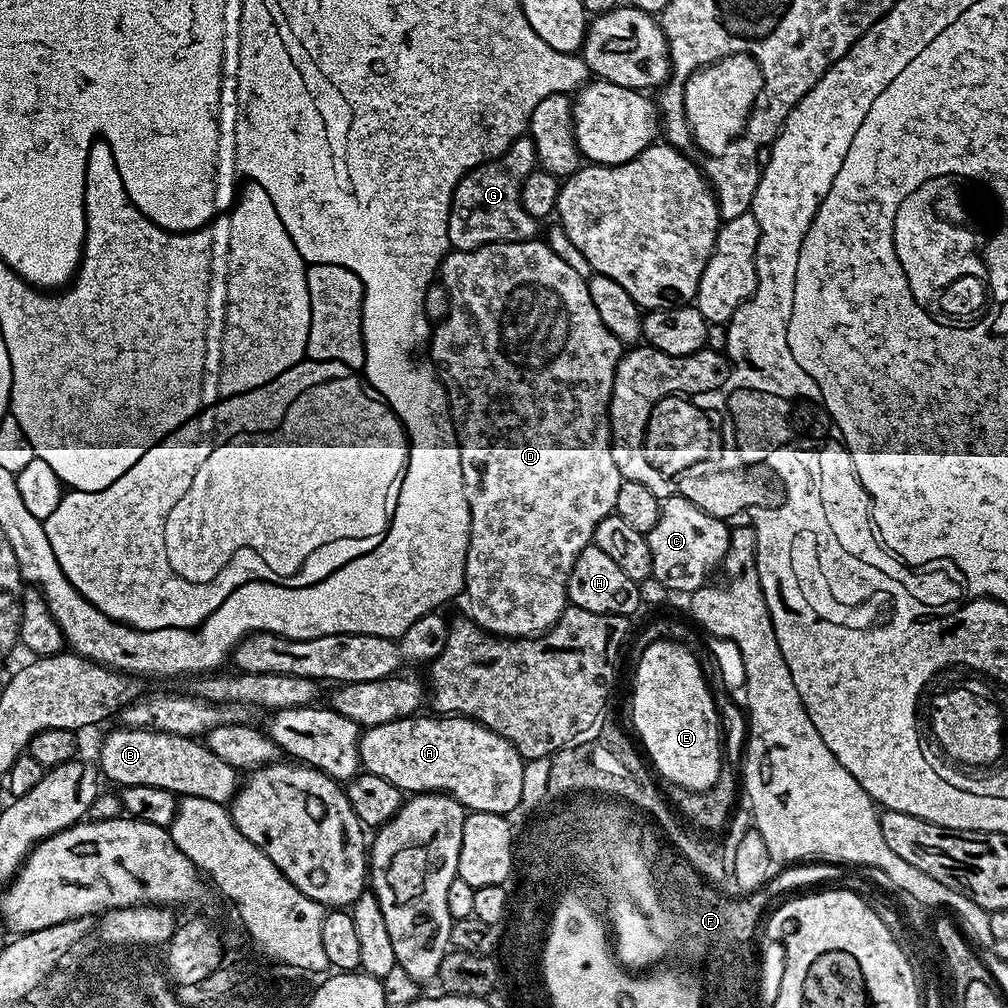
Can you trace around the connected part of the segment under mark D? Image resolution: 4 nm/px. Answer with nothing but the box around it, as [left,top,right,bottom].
[430,238,622,638]

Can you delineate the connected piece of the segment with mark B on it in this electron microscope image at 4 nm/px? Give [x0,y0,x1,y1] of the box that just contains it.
[98,726,238,805]

